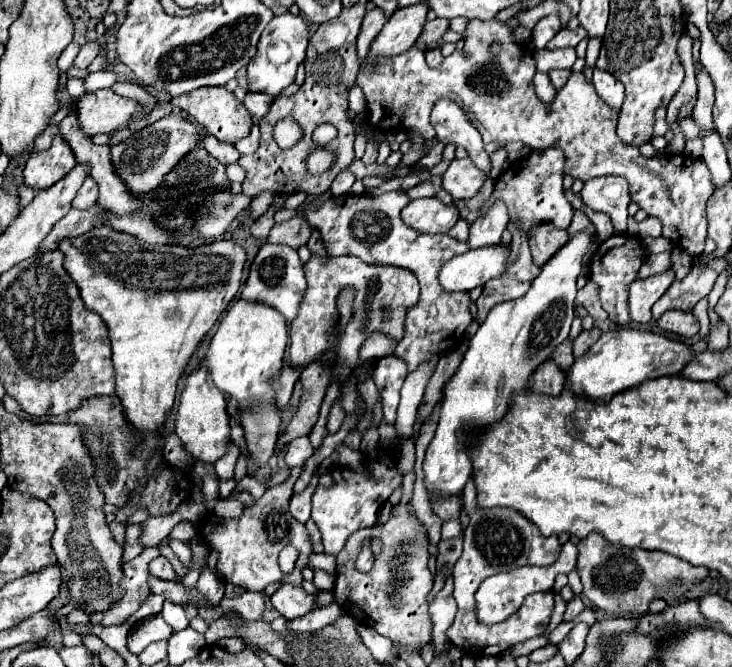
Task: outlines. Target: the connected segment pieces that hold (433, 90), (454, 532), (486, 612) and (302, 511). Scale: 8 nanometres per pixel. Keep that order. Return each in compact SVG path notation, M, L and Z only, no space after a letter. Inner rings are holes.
M474 18L474 20L468 20L468 26L466 26L464 50L454 52L448 58L444 58L444 62L438 68L428 68L428 64L424 62L424 52L416 46L412 46L408 52L398 54L398 56L376 58L376 62L370 68L362 66L358 70L356 84L364 90L364 96L368 100L368 122L372 126L376 126L376 118L378 118L380 128L394 126L394 128L402 128L406 132L414 130L414 132L420 132L426 140L433 139L436 138L436 132L430 122L432 104L440 98L454 100L456 104L460 104L460 108L466 110L468 120L482 134L484 142L522 142L522 144L530 146L532 150L550 148L550 146L560 148L566 158L564 174L570 174L572 178L578 178L582 182L588 182L598 176L608 176L608 174L624 176L632 186L632 200L642 210L646 210L648 216L656 216L662 222L662 226L664 226L662 236L670 238L680 250L684 250L692 256L702 254L704 240L708 235L706 204L714 192L714 186L710 182L710 172L708 172L708 166L704 164L704 160L702 158L694 160L686 154L666 154L662 158L646 158L640 154L638 146L624 144L616 134L620 110L610 108L604 100L600 100L592 82L586 82L582 72L580 74L574 72L570 76L570 82L566 82L566 86L556 92L554 100L550 104L544 104L536 96L534 84L532 84L532 78L536 74L534 56L528 52L526 46L520 46L514 40L512 32L514 32L514 28L508 26L506 22L498 22L498 20L484 22L484 20ZM496 40L500 42L502 50L494 56L490 52L490 46Z
M456 518L456 520L450 520L450 522L444 522L444 526L442 526L442 540L456 538L456 536L460 536L460 532L462 532L460 518Z
M566 542L562 546L562 552L560 552L558 560L552 566L544 566L544 568L542 566L522 566L522 568L514 568L512 572L502 572L502 574L490 576L476 590L476 618L482 624L498 624L498 622L504 622L510 614L514 614L522 606L522 602L524 602L524 598L528 594L552 590L554 578L558 574L568 574L572 568L576 568L576 556L578 556L576 544Z
M314 476L312 482L310 482L310 486L308 486L302 494L294 494L292 500L290 500L290 512L292 512L292 514L294 514L302 524L306 524L306 522L310 520L310 512L312 512L310 496L312 496L316 484L318 484L318 478Z

